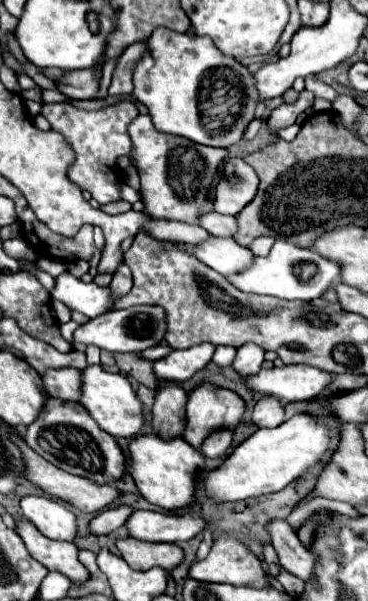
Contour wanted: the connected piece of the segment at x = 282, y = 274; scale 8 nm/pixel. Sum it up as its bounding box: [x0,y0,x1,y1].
[229,242,341,300]

